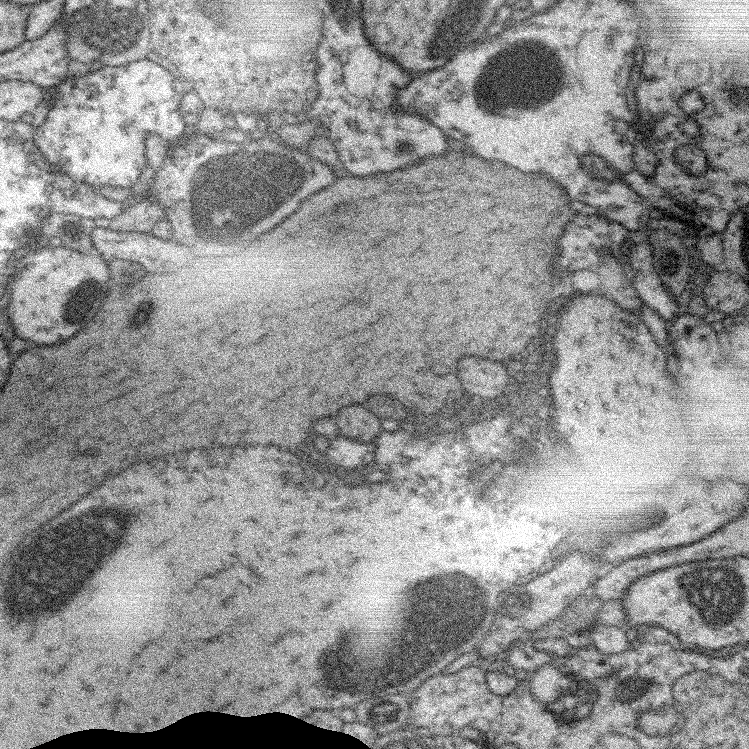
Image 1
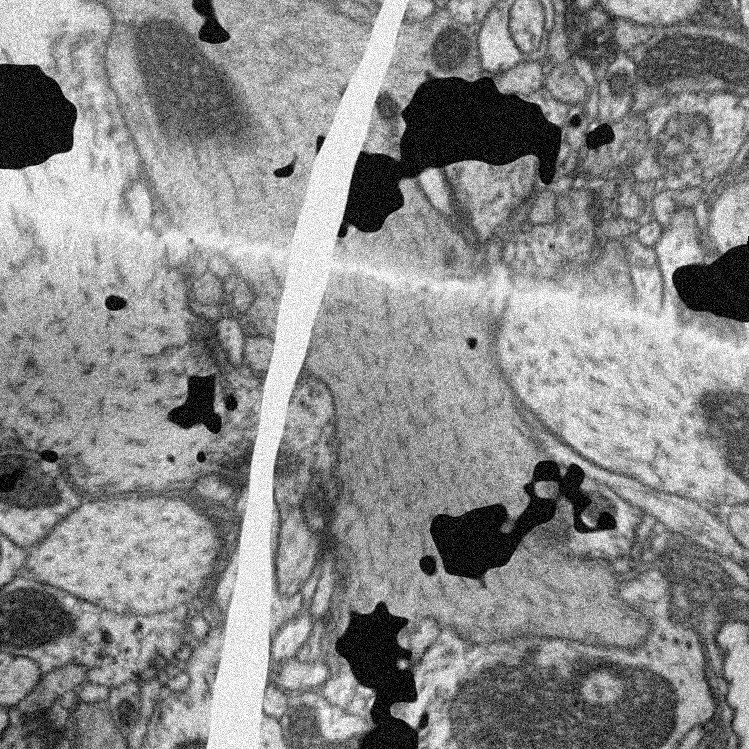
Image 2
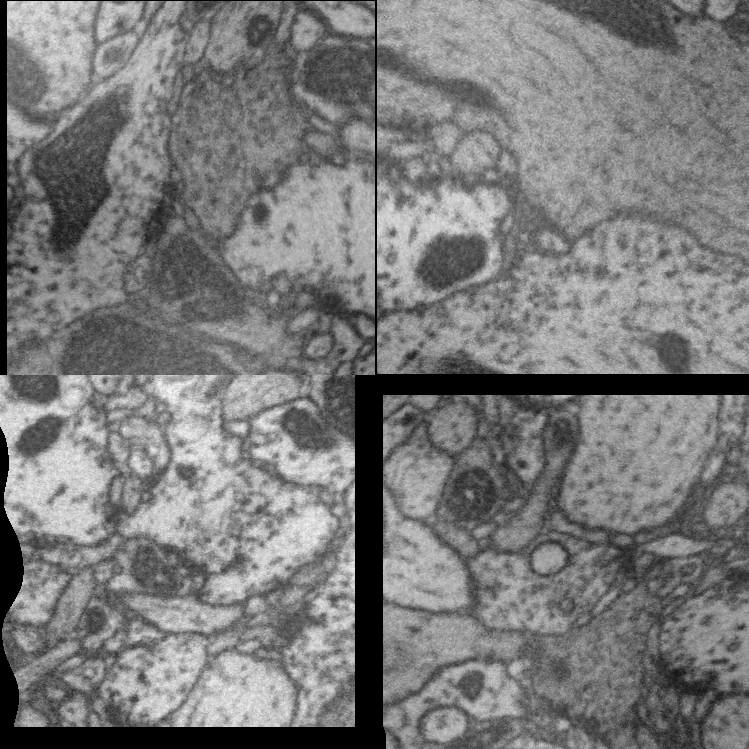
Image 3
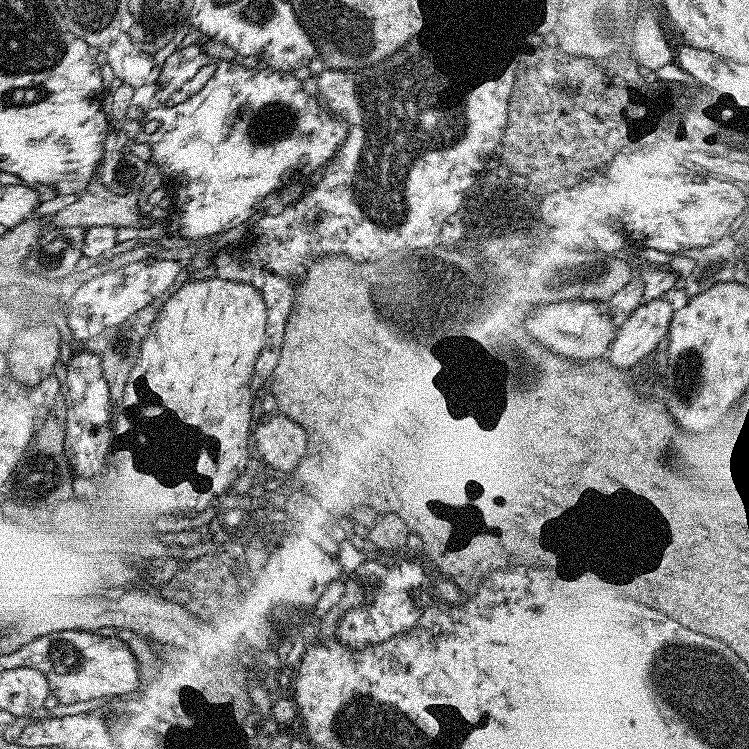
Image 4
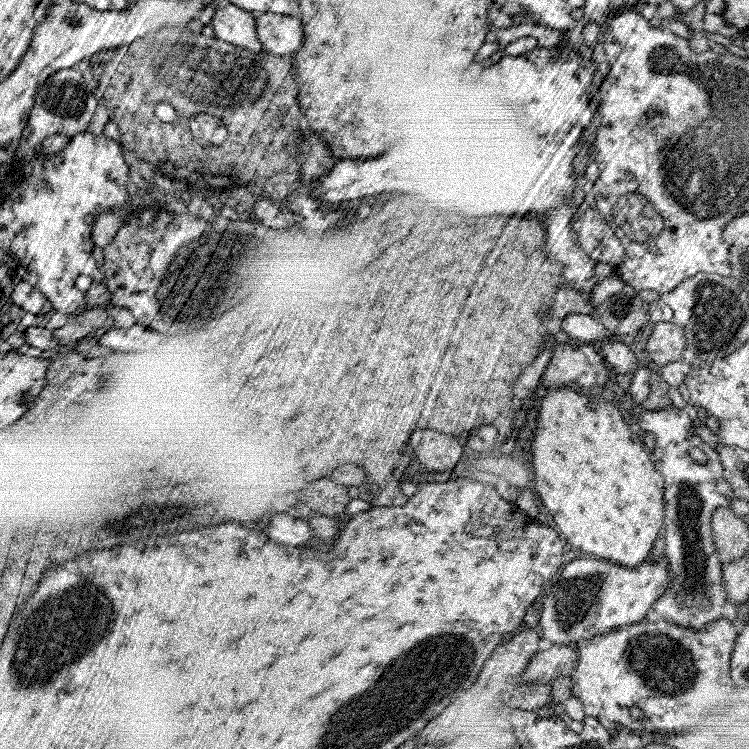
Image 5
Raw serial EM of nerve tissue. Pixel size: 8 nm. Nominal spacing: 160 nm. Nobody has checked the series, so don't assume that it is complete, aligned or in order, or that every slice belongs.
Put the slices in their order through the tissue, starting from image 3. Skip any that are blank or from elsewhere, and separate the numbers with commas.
3, 4, 1, 5, 2

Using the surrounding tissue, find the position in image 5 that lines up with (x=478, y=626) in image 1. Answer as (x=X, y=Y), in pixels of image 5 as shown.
(x=462, y=682)

